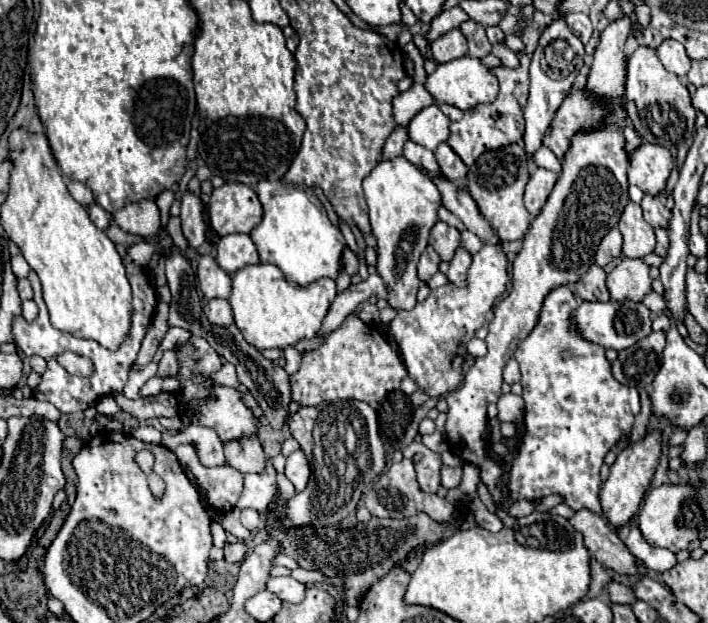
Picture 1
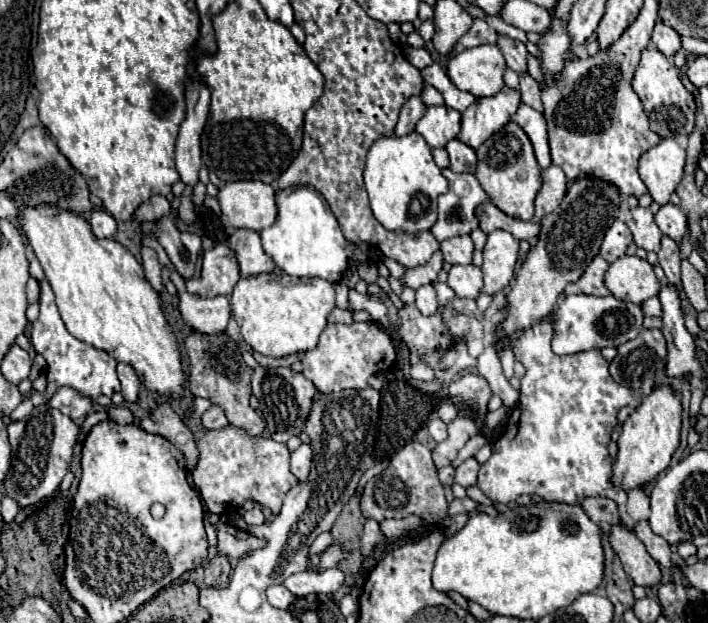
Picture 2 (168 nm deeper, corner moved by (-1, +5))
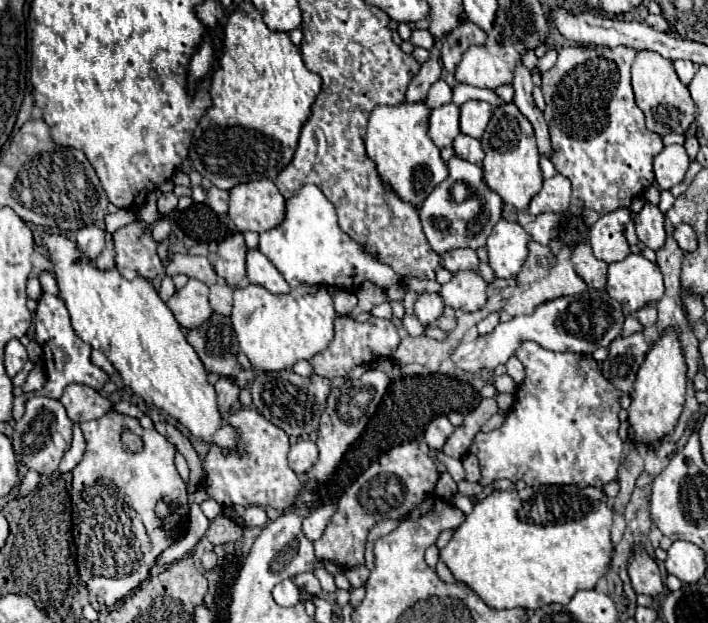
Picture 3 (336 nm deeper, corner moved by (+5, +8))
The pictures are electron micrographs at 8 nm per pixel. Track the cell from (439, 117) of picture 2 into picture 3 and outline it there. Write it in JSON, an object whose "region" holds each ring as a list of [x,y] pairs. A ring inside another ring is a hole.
{"region":[[[454,103],[442,105],[438,109],[432,109],[430,119],[428,119],[428,133],[432,141],[442,149],[442,147],[452,147],[452,141],[460,133],[458,125],[458,115],[460,109]]]}

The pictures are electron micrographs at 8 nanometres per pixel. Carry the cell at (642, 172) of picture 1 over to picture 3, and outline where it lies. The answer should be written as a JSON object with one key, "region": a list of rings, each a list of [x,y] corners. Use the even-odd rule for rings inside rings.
{"region":[[[668,145],[662,149],[662,153],[654,159],[654,173],[656,173],[656,185],[660,189],[670,189],[678,185],[688,169],[690,157],[682,145]]]}

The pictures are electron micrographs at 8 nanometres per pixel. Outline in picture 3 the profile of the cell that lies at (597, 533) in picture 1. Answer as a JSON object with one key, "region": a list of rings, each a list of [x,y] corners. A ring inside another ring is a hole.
{"region":[[[638,551],[638,555],[632,553],[628,573],[636,593],[644,593],[648,597],[656,597],[658,593],[662,593],[664,583],[662,583],[658,565],[650,555],[642,555],[642,551]]]}

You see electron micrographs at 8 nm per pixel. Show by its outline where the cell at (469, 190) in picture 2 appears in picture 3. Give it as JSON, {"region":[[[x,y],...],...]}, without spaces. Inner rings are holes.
{"region":[[[452,157],[448,161],[448,177],[426,197],[426,201],[420,207],[420,223],[424,229],[424,235],[430,243],[430,247],[436,253],[446,253],[452,249],[460,249],[460,247],[470,247],[470,249],[478,249],[486,245],[486,239],[492,231],[492,227],[500,221],[502,217],[502,209],[504,209],[504,201],[498,193],[494,193],[482,179],[484,171],[480,165],[476,163],[468,163],[460,157]],[[456,181],[464,181],[470,185],[470,189],[474,191],[474,197],[462,201],[462,203],[454,203],[454,199],[450,197],[450,187]]]}

